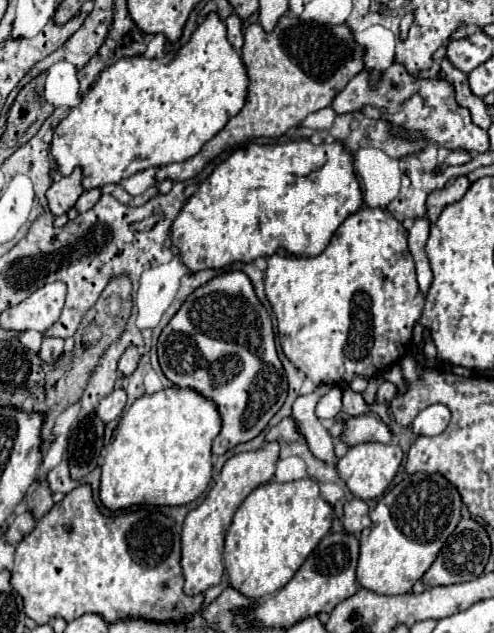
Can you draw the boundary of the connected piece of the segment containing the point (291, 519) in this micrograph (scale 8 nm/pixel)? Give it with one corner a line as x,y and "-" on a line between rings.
310,477
290,483
270,481
254,489
238,507
226,533
224,567
230,585
250,599
280,591
330,531
332,515
332,505
322,499
318,483

